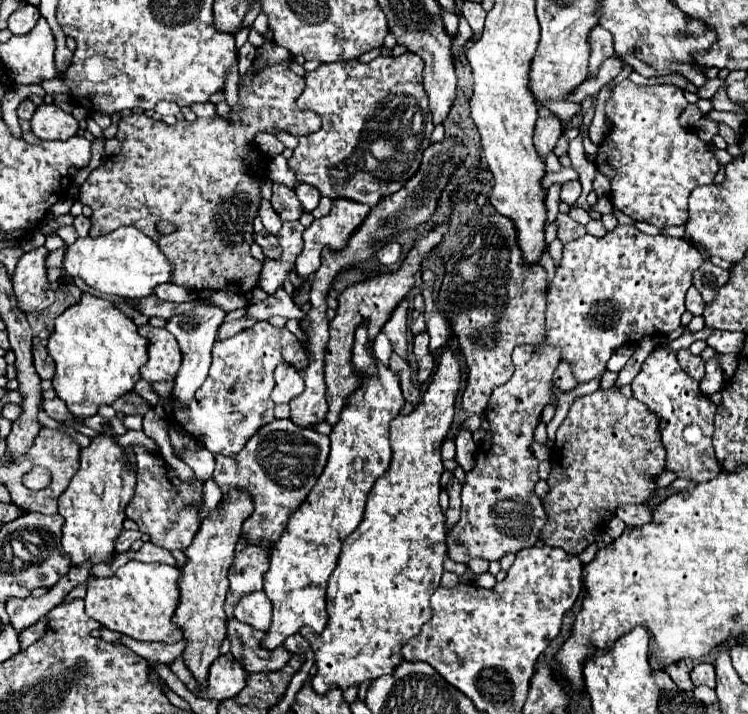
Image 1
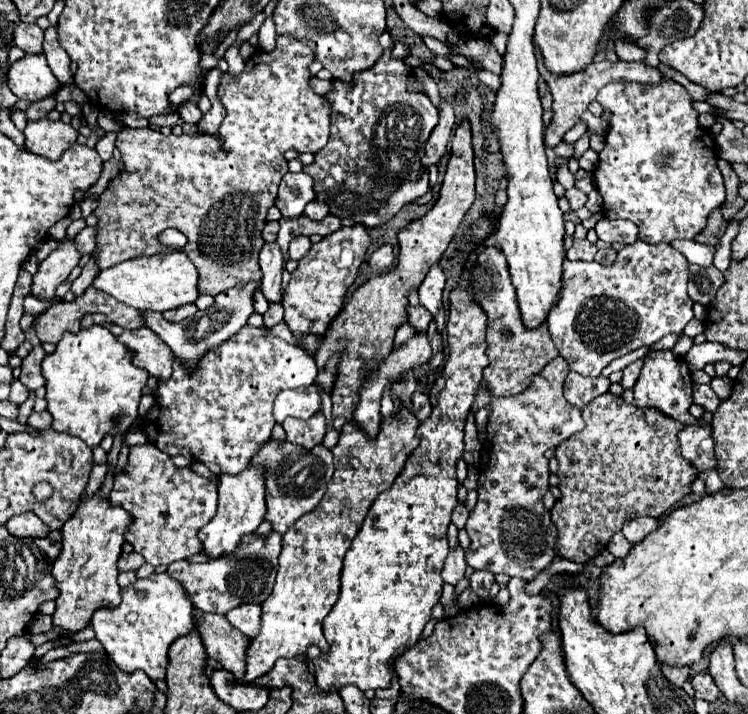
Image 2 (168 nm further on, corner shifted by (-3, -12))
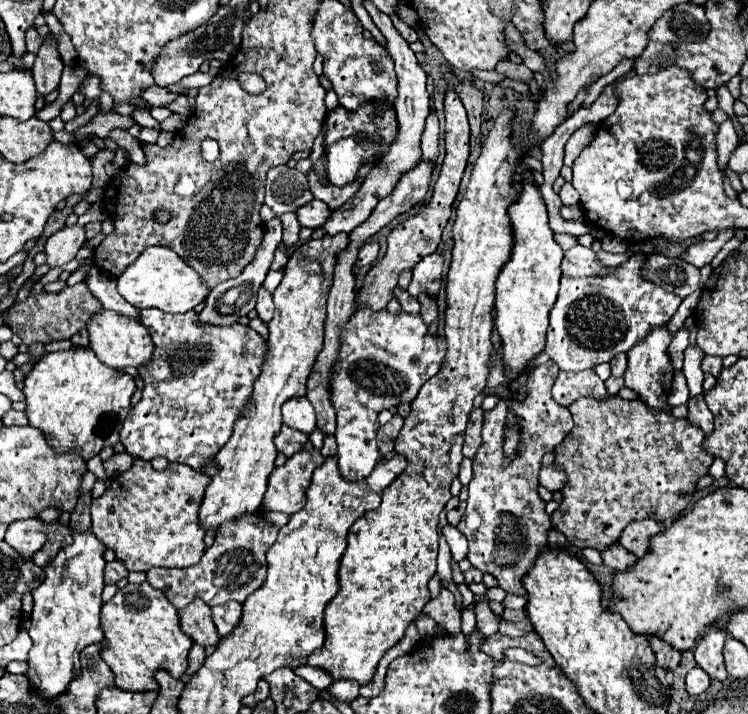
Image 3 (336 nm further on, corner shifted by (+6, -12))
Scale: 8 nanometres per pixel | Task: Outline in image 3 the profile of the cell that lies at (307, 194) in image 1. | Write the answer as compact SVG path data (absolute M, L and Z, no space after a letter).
M312 200L312 202L304 204L302 208L298 208L296 210L296 216L300 220L300 226L306 226L306 228L316 230L330 216L330 208L326 204L322 204L322 200Z

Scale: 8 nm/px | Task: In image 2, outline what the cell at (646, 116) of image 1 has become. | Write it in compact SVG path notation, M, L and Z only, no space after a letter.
M673 80L655 84L655 88L615 82L599 92L597 102L611 112L605 148L599 152L599 164L593 172L595 186L603 198L603 216L631 220L639 228L637 238L649 244L671 242L675 238L693 240L705 228L709 214L725 202L725 186L717 168L715 140L699 126L689 92Z

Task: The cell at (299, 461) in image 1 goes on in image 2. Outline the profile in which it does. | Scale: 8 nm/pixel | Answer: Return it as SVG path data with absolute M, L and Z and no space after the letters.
M269 440L259 450L259 456L251 460L251 464L255 466L261 464L265 468L265 480L267 480L265 520L269 520L273 524L273 530L279 534L285 534L297 518L309 514L319 504L333 476L333 454L321 444L315 446L313 450L305 450L291 442L279 444L275 440Z

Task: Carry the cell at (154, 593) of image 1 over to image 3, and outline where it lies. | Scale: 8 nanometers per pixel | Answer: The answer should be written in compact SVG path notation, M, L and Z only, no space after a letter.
M148 582L118 588L114 598L102 606L102 626L104 648L100 656L112 668L118 688L128 692L158 690L160 686L154 680L154 672L158 668L170 670L170 674L182 678L188 666L186 656L194 642L182 632L178 610L162 590L150 586Z

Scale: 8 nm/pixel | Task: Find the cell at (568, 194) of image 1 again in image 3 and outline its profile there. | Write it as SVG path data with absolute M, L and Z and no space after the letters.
M564 184L562 190L560 190L560 200L566 206L568 204L578 204L580 202L580 196L578 196L578 192L576 192L576 188L572 184Z

